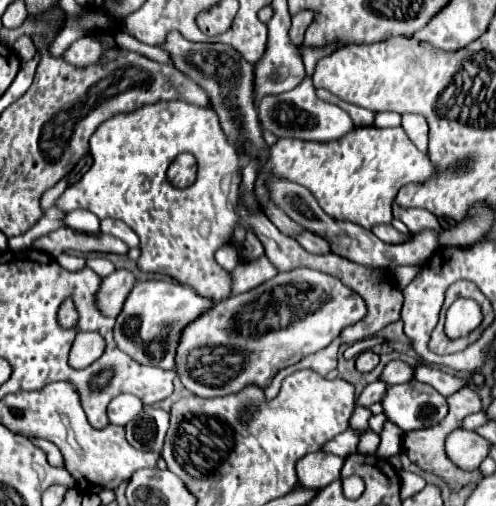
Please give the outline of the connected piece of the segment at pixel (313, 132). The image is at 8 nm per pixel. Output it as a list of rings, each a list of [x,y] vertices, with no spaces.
[[[328,44],[324,48],[302,48],[304,52],[304,68],[306,68],[306,78],[300,82],[300,86],[296,86],[294,90],[280,94],[280,96],[266,96],[260,104],[258,104],[258,114],[260,114],[260,126],[272,134],[276,134],[278,138],[300,138],[300,140],[314,140],[314,142],[334,142],[344,138],[348,132],[352,132],[356,126],[352,122],[352,118],[338,106],[328,104],[324,100],[320,100],[316,96],[316,90],[312,86],[312,74],[314,74],[314,66],[322,56],[328,56],[330,52],[334,52],[340,44]]]

